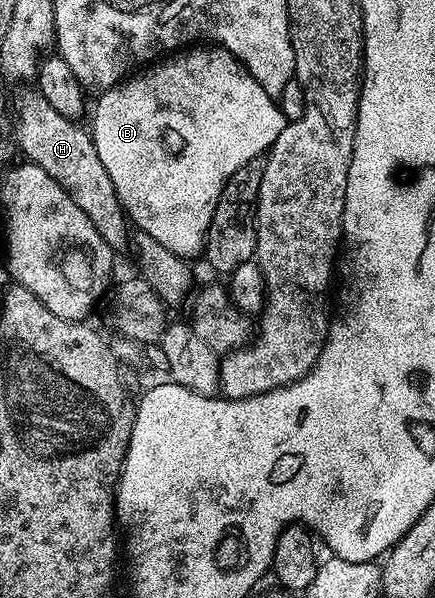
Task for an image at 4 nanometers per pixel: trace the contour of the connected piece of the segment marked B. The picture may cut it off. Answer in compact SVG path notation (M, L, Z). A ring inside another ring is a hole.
M188 47L183 51L173 52L139 71L119 81L116 85L111 85L109 89L103 90L96 101L96 110L92 113L92 125L90 132L94 147L98 147L98 159L102 159L102 167L106 167L106 175L110 175L110 183L114 183L114 191L118 195L120 205L128 214L128 220L139 232L150 235L150 239L158 239L166 251L174 251L174 255L185 259L192 259L192 256L199 254L203 250L204 243L208 239L208 228L212 222L214 211L218 207L218 199L222 195L222 187L250 159L255 157L264 157L271 150L272 145L278 139L278 135L285 127L285 119L280 110L277 98L266 95L233 53L227 53L225 49L219 47Z

